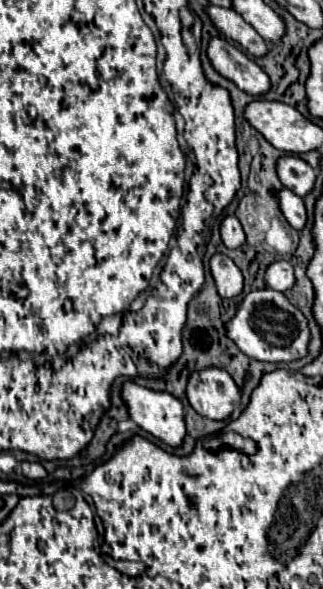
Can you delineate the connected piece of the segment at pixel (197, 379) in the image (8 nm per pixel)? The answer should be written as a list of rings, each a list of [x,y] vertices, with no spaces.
[[[207,368],[191,374],[187,398],[201,416],[211,420],[227,420],[241,402],[241,390],[227,370]]]

